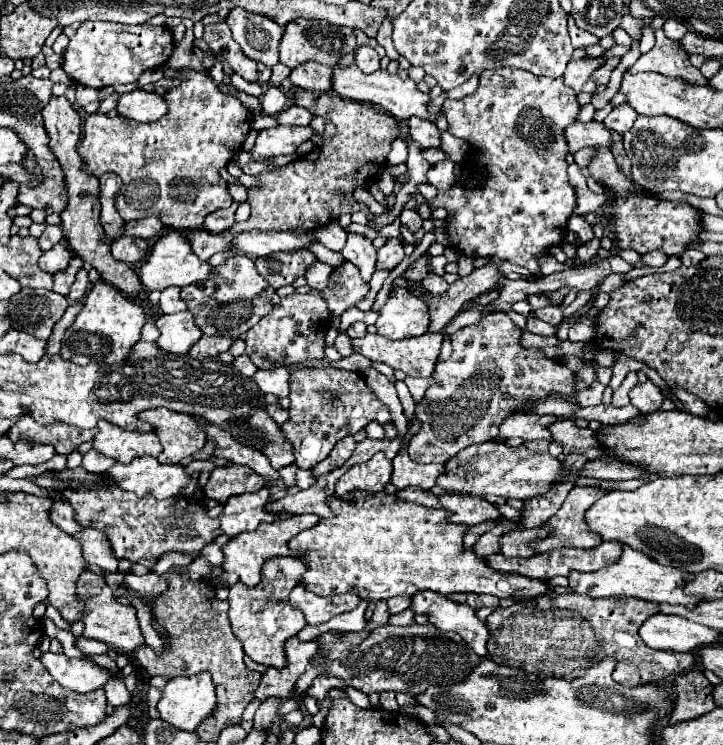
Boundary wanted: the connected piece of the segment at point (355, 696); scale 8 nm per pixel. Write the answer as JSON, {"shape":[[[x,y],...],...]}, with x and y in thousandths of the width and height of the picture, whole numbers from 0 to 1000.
{"shape":[[[481,921],[479,923],[472,923],[472,926],[473,928],[476,926],[479,933],[485,940],[485,942],[488,945],[491,945],[492,948],[502,950],[502,952],[513,948],[512,942],[510,942],[509,933],[501,930],[499,928],[495,928],[485,921]]]}

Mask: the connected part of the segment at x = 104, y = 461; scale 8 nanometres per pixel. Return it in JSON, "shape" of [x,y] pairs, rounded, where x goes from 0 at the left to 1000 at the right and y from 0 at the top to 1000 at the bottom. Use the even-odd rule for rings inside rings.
{"shape":[[[124,603],[122,608],[116,608],[116,616],[111,621],[113,630],[119,630],[122,635],[130,635],[130,638],[141,638],[147,630],[152,630],[158,624],[158,616],[149,616],[144,613],[138,605],[133,603]]]}

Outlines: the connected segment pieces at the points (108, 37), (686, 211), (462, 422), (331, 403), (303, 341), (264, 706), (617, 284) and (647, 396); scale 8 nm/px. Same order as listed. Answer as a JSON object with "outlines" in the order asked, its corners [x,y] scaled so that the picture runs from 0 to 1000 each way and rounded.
{"outlines":[[[[119,28],[97,52],[86,74],[86,93],[102,111],[127,119],[144,119],[163,111],[188,111],[202,93],[224,90],[232,82],[238,63],[241,55],[230,36],[210,36],[202,31],[169,36],[160,31]]],[[[841,197],[824,200],[822,211],[813,221],[824,246],[846,259],[858,259],[846,275],[846,291],[852,305],[852,329],[858,334],[877,334],[885,342],[899,340],[905,334],[918,337],[921,342],[943,340],[954,326],[965,326],[965,315],[971,307],[971,283],[952,270],[921,270],[907,262],[893,262],[896,256],[882,246],[871,243],[858,227]]],[[[694,417],[672,423],[658,436],[647,436],[633,442],[625,455],[625,477],[617,485],[603,487],[603,498],[598,511],[586,528],[586,533],[575,541],[575,562],[581,565],[581,579],[567,589],[564,611],[575,621],[617,621],[633,605],[656,595],[672,595],[689,589],[692,568],[716,552],[730,552],[733,544],[761,533],[775,530],[780,536],[791,536],[794,522],[794,501],[777,487],[758,482],[750,468],[722,466],[719,463],[719,442],[704,424]]],[[[418,495],[401,503],[401,562],[390,570],[396,589],[407,597],[409,624],[432,630],[448,619],[462,597],[520,565],[526,570],[545,568],[537,546],[509,522],[498,501],[470,495]]],[[[432,388],[423,396],[407,393],[390,399],[390,407],[379,412],[357,436],[351,436],[340,447],[340,477],[357,495],[407,490],[420,482],[445,482],[454,428],[456,420],[451,415],[451,404],[437,388]]],[[[368,938],[360,944],[357,954],[351,957],[351,979],[368,979],[376,976],[379,965],[387,965],[385,949],[390,946],[390,938]]],[[[846,366],[846,369],[841,369],[838,374],[835,374],[835,380],[833,380],[833,391],[835,393],[846,393],[846,391],[852,391],[852,388],[858,388],[860,383],[863,383],[863,369],[852,369],[852,366]]],[[[902,511],[880,514],[880,519],[871,525],[871,541],[882,552],[888,552],[888,557],[910,552],[916,538],[918,538],[918,530],[916,530],[916,525]]]]}

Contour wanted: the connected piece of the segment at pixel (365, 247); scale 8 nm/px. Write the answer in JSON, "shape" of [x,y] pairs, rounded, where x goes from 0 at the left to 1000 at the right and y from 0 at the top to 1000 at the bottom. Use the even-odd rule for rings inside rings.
{"shape":[[[481,313],[481,323],[473,334],[473,342],[479,350],[492,356],[501,366],[501,374],[506,380],[512,380],[512,374],[520,364],[520,332],[515,329],[515,323],[503,321],[501,315]]]}

